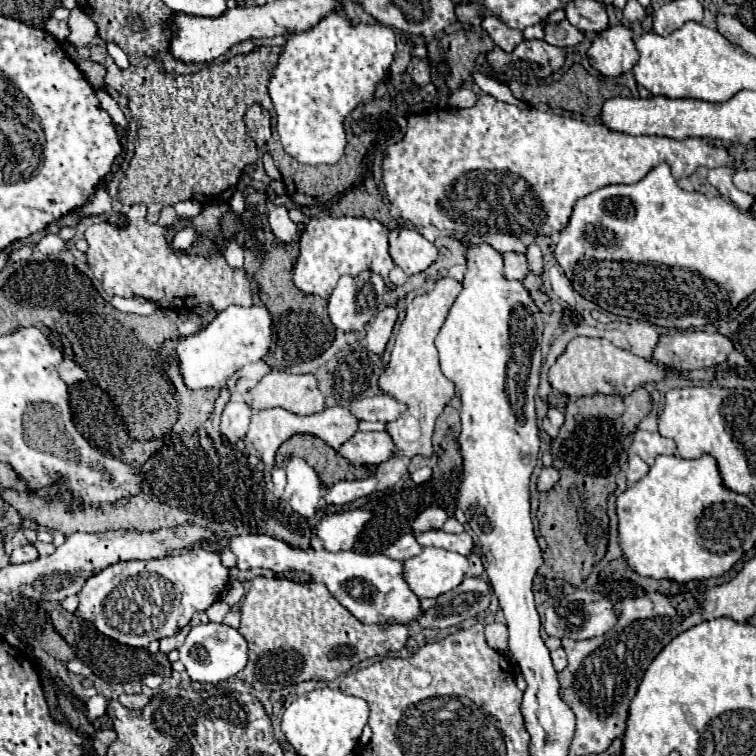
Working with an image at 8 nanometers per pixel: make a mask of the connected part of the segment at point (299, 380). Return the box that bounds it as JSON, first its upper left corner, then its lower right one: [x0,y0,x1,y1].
[252,371,324,415]

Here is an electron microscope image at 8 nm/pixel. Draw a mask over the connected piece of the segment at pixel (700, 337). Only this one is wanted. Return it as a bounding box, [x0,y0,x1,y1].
[654,331,734,371]

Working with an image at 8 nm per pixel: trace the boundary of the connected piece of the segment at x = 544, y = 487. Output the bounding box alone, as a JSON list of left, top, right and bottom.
[536,467,560,491]

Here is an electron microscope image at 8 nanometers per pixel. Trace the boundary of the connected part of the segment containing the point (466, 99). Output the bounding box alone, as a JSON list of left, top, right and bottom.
[450,87,476,109]

